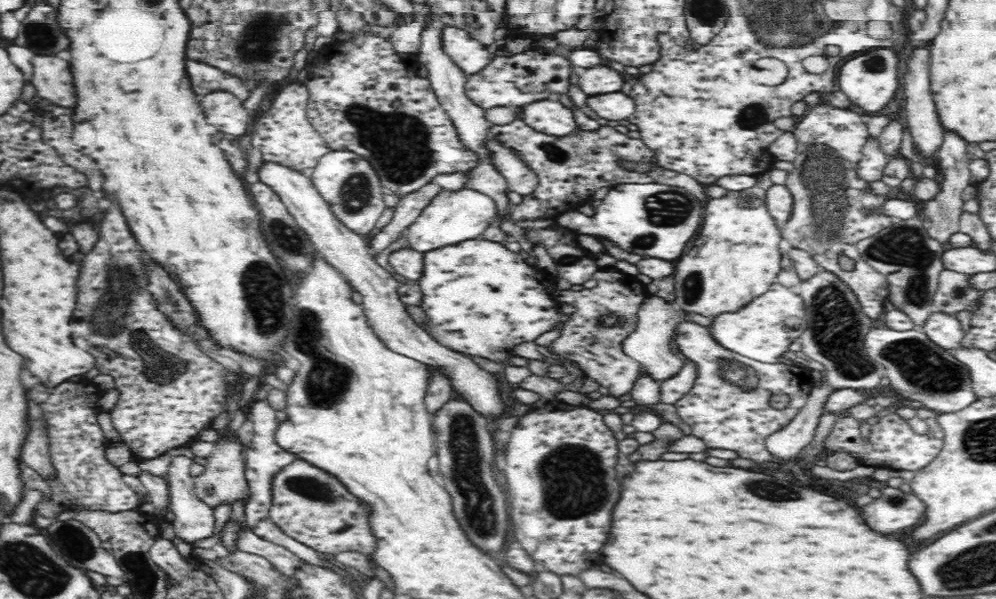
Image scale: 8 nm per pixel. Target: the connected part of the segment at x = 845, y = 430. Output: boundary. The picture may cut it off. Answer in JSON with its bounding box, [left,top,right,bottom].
[822,409,944,472]

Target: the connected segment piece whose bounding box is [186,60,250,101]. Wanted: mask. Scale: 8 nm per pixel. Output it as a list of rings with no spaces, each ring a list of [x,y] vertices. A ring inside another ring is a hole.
[[[188,60],[186,68],[188,68],[188,74],[192,78],[192,88],[196,94],[228,90],[241,101],[245,101],[250,95],[250,91],[244,86],[243,80],[234,80],[232,76],[220,72],[218,68],[206,64],[204,61]]]

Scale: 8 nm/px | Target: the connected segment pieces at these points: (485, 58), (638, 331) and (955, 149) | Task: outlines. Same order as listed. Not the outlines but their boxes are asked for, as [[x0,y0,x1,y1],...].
[[439,25,492,75],[623,296,686,383],[924,129,971,250]]

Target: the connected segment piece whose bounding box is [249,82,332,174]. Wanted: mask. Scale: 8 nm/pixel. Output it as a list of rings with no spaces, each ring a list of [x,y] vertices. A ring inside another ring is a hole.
[[[291,83],[272,98],[271,105],[264,114],[253,119],[249,130],[250,144],[261,152],[264,162],[286,166],[302,174],[304,170],[315,167],[322,156],[332,151],[322,140],[322,136],[309,126],[306,106],[308,97],[309,92],[305,85]]]

